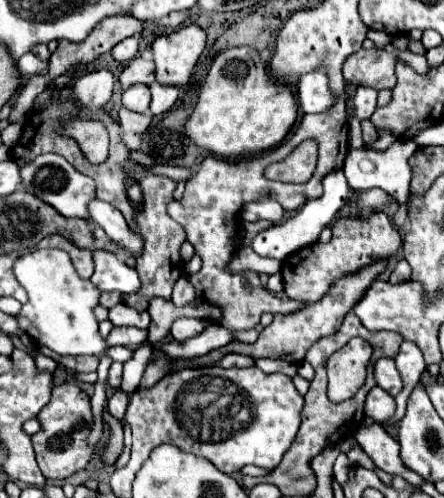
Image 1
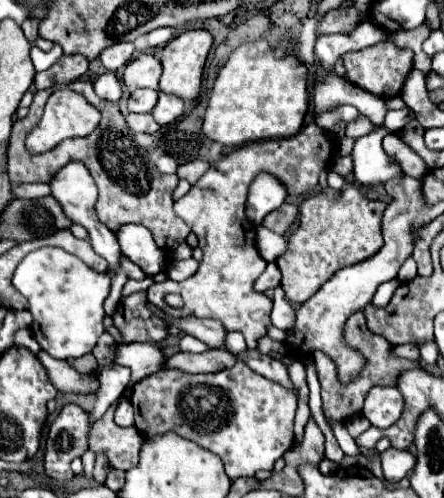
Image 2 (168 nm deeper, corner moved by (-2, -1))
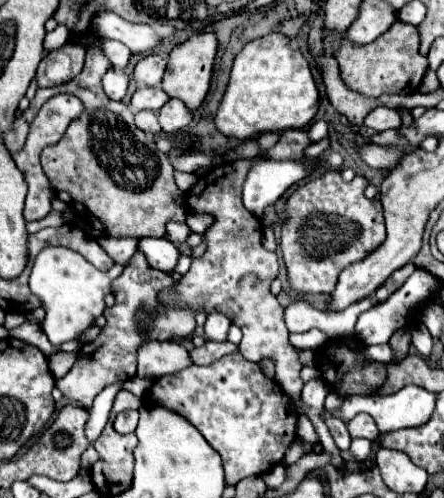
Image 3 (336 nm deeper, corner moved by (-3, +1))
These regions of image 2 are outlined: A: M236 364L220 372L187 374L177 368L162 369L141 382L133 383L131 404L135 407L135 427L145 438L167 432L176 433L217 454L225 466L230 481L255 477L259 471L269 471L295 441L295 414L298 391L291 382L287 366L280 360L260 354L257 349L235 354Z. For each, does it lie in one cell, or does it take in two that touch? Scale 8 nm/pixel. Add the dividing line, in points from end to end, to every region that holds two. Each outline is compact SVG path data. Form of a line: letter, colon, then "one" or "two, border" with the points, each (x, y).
A: two, border (237, 361), (241, 360), (267, 379), (279, 383), (295, 397)

